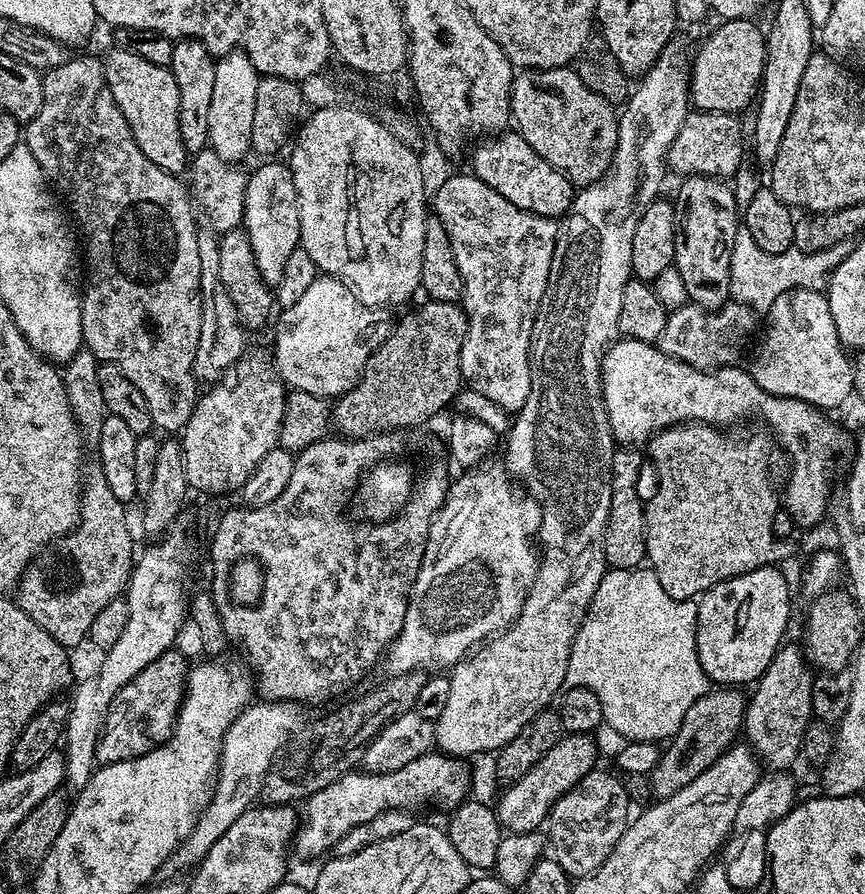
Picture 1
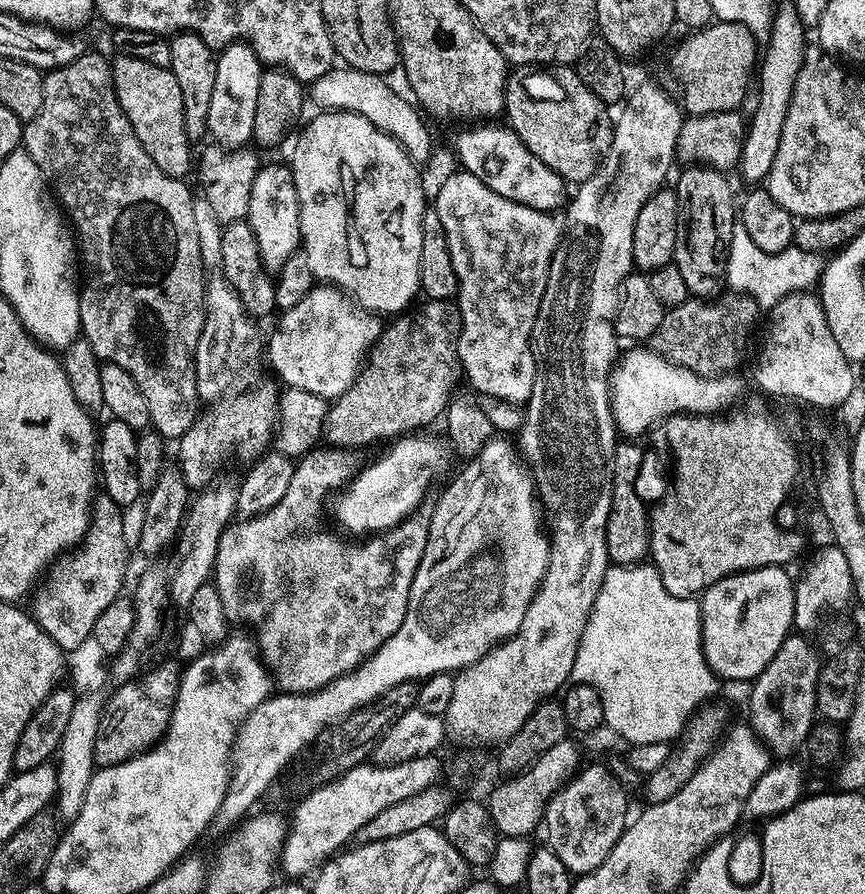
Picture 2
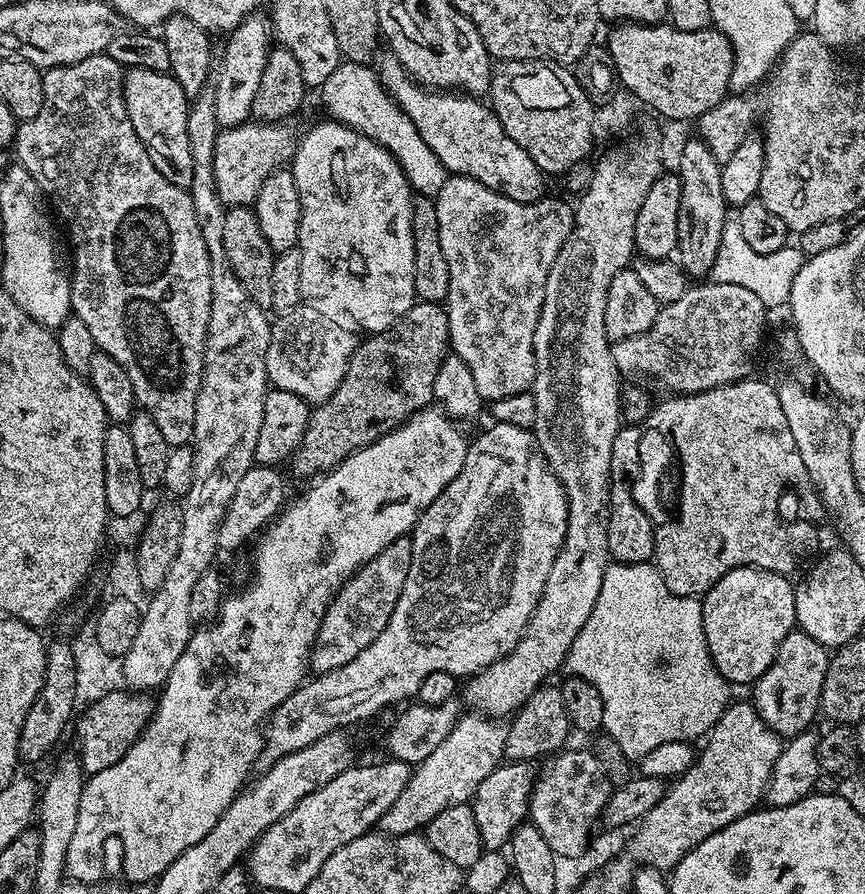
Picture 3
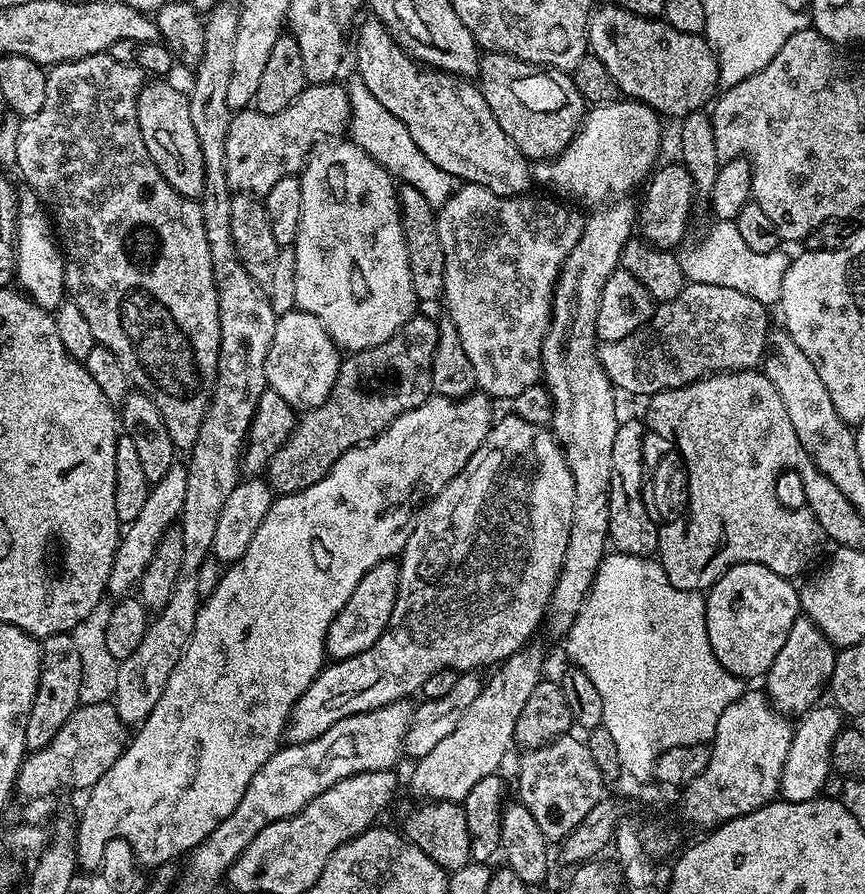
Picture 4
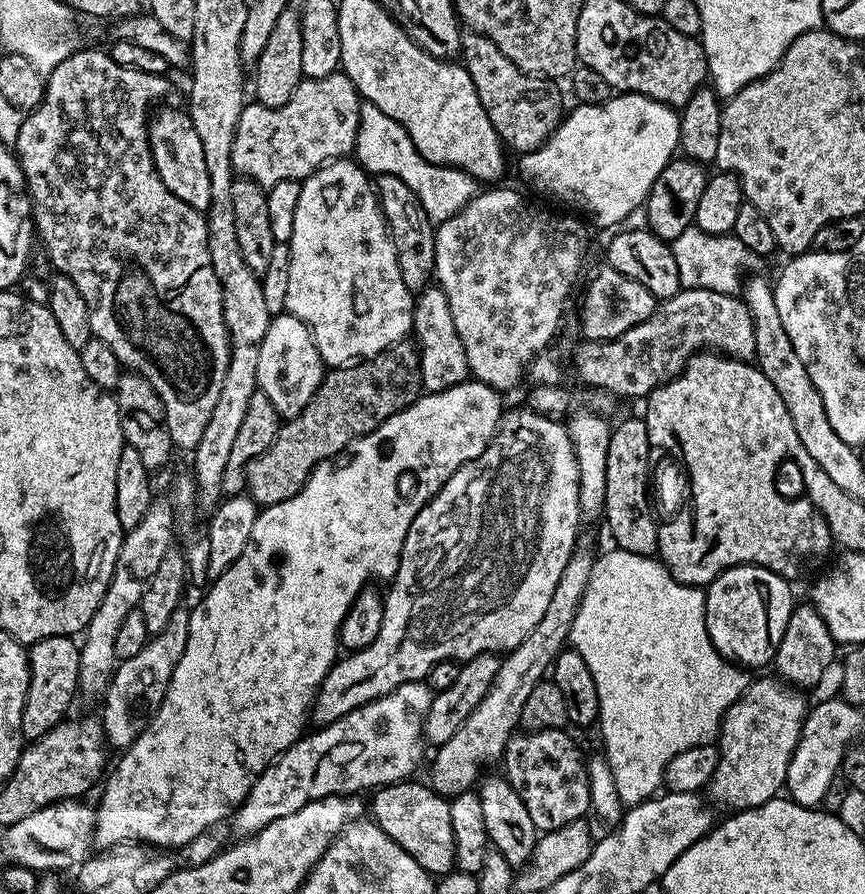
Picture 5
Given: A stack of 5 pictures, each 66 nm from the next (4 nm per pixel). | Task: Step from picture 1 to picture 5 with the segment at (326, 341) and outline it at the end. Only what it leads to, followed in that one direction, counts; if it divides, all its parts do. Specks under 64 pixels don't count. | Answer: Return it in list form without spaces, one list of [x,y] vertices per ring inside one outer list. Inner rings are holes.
[[[273,316],[268,323],[266,338],[262,338],[262,350],[258,350],[256,375],[256,387],[266,394],[266,398],[270,398],[270,406],[274,406],[282,418],[296,416],[308,405],[310,398],[314,398],[325,375],[326,365],[318,354],[312,331],[293,316]]]

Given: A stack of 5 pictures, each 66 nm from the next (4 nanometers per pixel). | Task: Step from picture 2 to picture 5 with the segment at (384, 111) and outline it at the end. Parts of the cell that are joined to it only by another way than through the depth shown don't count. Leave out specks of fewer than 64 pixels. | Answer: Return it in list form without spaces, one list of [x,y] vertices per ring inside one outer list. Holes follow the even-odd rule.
[[[367,102],[360,106],[360,125],[356,135],[355,159],[361,168],[369,174],[397,176],[414,190],[422,210],[431,218],[433,225],[439,226],[454,214],[458,214],[477,195],[478,184],[460,168],[446,168],[443,164],[431,164],[424,160],[414,146],[410,134],[394,118],[382,114],[378,106]]]

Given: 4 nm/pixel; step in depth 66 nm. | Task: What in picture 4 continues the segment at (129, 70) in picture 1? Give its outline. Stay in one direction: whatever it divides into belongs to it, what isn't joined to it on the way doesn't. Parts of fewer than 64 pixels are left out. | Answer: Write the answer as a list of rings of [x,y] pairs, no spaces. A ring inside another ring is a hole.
[[[156,78],[145,83],[138,94],[136,117],[146,146],[148,156],[154,166],[166,178],[166,182],[180,196],[196,200],[202,194],[205,170],[202,166],[202,146],[198,146],[198,134],[194,134],[194,122],[190,119],[187,95],[179,92],[169,81]]]

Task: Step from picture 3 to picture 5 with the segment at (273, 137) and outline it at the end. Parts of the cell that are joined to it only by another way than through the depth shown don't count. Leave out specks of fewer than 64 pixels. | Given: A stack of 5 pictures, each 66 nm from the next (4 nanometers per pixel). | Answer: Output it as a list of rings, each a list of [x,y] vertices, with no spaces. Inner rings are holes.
[[[340,70],[331,72],[326,78],[301,80],[294,94],[290,94],[290,102],[286,102],[286,106],[267,108],[255,102],[245,103],[234,134],[233,173],[237,177],[252,180],[265,190],[287,180],[302,182],[311,172],[317,172],[329,160],[347,157],[355,149],[361,103],[362,97],[356,91],[354,82],[350,82],[350,78]]]

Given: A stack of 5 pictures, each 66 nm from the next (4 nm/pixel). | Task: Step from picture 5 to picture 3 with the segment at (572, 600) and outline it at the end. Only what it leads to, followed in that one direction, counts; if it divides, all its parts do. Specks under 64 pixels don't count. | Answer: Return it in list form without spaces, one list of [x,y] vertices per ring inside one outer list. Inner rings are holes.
[[[484,714],[461,715],[450,734],[446,734],[442,746],[438,746],[438,750],[413,771],[410,782],[406,782],[406,790],[398,794],[398,802],[382,814],[379,831],[385,836],[411,836],[427,829],[430,821],[442,814],[442,810],[469,803],[478,786],[486,782],[486,774],[499,768],[505,759],[507,732],[507,727],[499,719]]]

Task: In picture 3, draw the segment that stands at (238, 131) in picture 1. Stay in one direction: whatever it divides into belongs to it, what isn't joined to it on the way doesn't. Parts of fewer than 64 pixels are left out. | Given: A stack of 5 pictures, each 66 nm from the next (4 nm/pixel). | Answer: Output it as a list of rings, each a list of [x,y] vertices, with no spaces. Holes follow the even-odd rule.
[[[260,10],[253,12],[233,32],[227,33],[225,40],[228,41],[224,44],[224,62],[221,66],[219,63],[212,92],[220,127],[233,128],[249,123],[252,116],[254,94],[258,94],[258,82],[262,82],[262,70],[266,70],[266,58],[270,51],[269,17]]]

